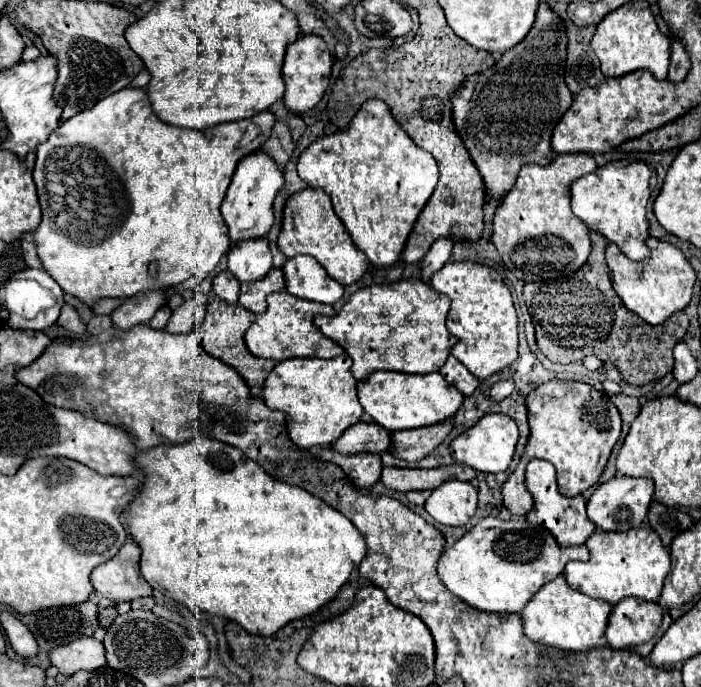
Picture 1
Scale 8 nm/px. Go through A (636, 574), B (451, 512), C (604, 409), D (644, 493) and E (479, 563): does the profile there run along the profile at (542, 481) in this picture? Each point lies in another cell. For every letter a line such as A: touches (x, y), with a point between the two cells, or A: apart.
A: touches (591, 535)
B: apart
C: touches (555, 480)
D: touches (589, 517)
E: touches (552, 534)

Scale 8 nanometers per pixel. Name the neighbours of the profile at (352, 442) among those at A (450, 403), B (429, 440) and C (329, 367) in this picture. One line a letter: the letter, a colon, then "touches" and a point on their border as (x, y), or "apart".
A: touches (382, 426)
B: touches (390, 442)
C: touches (344, 431)

